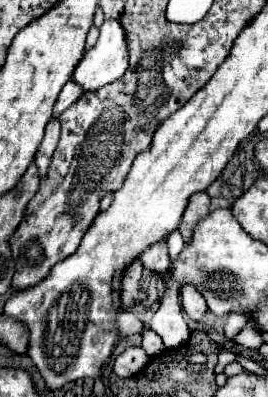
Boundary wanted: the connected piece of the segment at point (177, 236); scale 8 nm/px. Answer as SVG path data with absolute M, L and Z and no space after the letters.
M175 230L167 237L167 247L170 260L174 260L184 248L184 240L178 230Z

